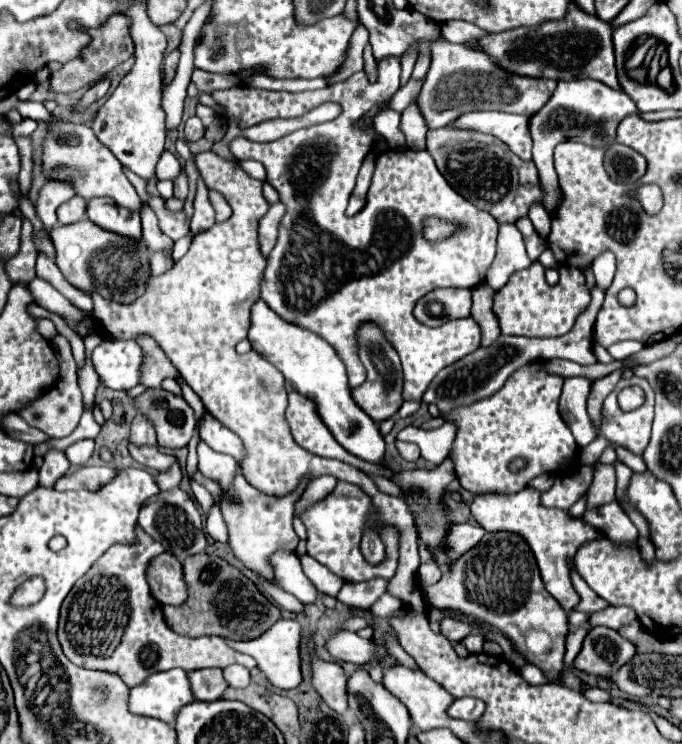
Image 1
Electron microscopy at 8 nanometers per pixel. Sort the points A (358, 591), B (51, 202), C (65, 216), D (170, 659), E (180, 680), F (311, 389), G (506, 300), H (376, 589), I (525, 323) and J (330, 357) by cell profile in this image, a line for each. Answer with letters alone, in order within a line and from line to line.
A H
B
C
D
E
F J
G I

